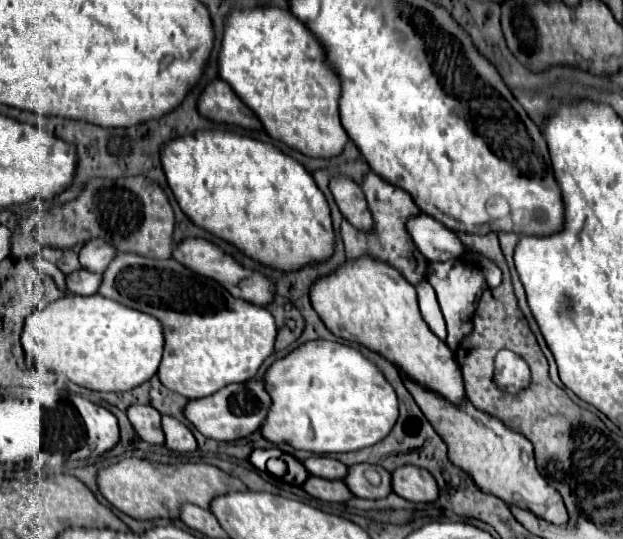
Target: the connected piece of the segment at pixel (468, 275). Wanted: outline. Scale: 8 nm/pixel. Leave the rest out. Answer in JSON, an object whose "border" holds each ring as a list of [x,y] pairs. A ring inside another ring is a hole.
{"border":[[[450,259],[446,262],[430,263],[427,281],[436,290],[442,314],[446,318],[446,326],[448,326],[446,344],[450,348],[456,348],[460,344],[460,340],[472,332],[472,316],[474,316],[476,304],[480,300],[480,292],[484,292],[484,288],[486,288],[484,274],[480,268],[469,266],[460,259]]]}

